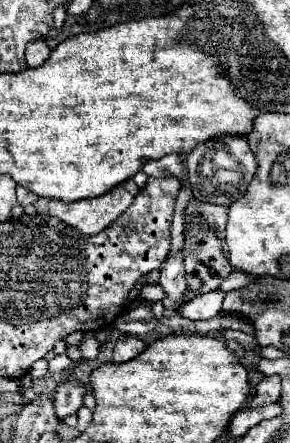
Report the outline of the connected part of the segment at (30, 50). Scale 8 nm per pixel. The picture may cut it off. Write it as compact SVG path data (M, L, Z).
M43 39L31 43L31 45L27 47L27 65L29 65L29 67L39 67L39 65L43 65L45 59L49 57L49 53L51 53L51 51L49 51L49 47L47 47L47 43L45 43Z

